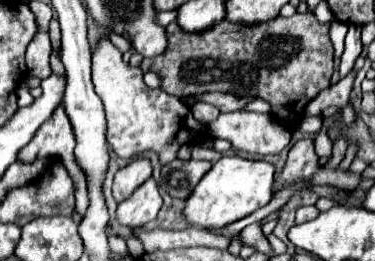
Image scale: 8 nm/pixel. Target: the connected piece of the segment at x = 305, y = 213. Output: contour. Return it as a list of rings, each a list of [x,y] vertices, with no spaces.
[[[302,206],[302,208],[298,208],[298,212],[296,212],[296,224],[302,224],[302,222],[308,222],[308,220],[314,220],[316,216],[318,216],[316,206]]]

